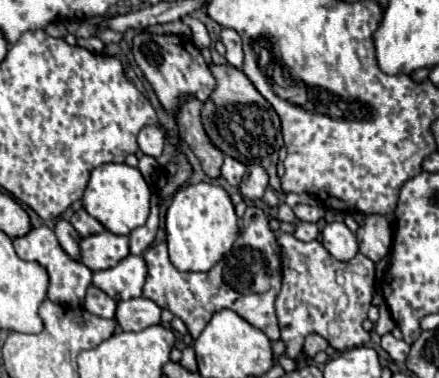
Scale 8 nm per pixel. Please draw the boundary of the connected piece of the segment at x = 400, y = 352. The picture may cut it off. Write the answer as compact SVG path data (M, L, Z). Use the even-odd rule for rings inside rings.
M392 333L385 334L381 337L381 347L389 356L392 356L392 360L396 360L396 362L404 362L410 352L410 345L406 344L404 340L394 338Z

